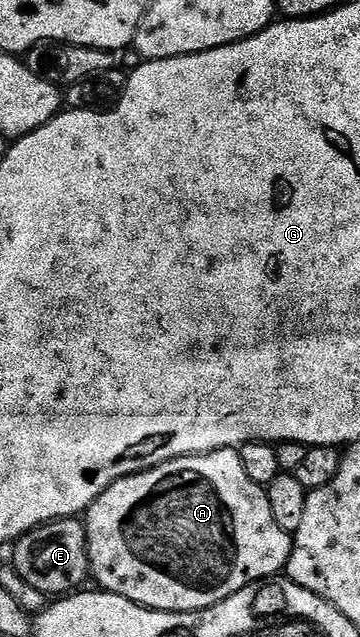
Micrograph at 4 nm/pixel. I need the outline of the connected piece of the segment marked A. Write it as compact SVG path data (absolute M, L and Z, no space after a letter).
M222 447L216 451L210 451L208 455L190 455L189 457L177 457L173 461L165 461L161 465L157 465L148 471L142 471L136 475L130 475L124 479L118 479L113 485L109 485L109 489L105 489L105 493L101 493L101 497L97 497L97 501L93 501L93 505L89 505L85 512L83 519L83 528L87 534L87 552L89 553L89 565L91 570L89 572L92 580L96 579L98 586L102 590L125 597L129 601L133 601L139 607L148 607L150 611L200 611L206 607L217 605L221 601L225 601L225 597L233 597L233 593L237 593L241 589L252 586L260 581L270 580L272 577L278 576L280 572L286 568L289 557L291 556L291 545L293 542L292 536L285 533L285 529L281 529L281 525L277 525L277 521L273 521L273 513L269 509L269 497L267 496L265 488L257 485L257 481L249 481L249 473L245 473L245 465L241 465L241 457L238 450L233 447Z

